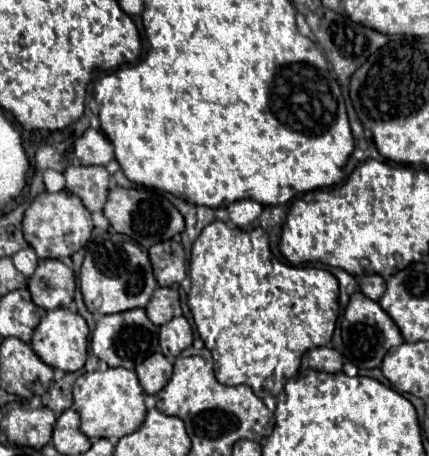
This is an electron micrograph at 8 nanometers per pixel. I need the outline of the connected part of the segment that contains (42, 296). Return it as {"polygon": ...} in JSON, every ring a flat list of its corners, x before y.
{"polygon":[[44,259,38,263,34,275,28,279,32,299,42,309,68,307,74,299,76,277,70,267,58,259]]}

